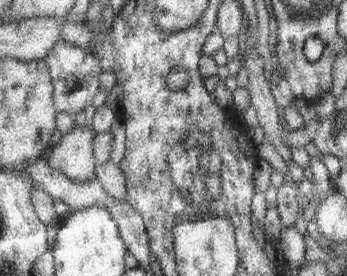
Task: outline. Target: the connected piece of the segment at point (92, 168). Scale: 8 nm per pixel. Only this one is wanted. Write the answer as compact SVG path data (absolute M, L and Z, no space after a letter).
M74 126L62 142L44 157L56 171L73 181L86 184L97 179L97 156L94 154L96 131Z

